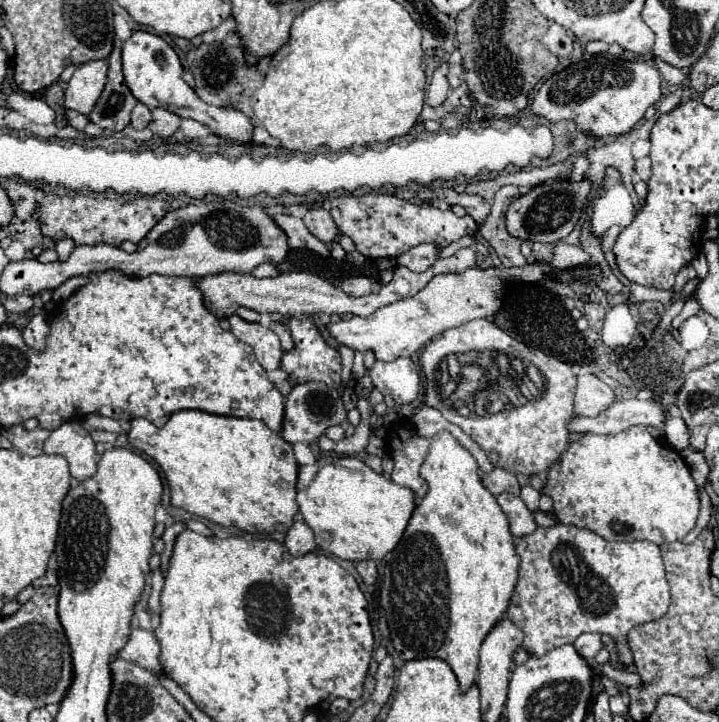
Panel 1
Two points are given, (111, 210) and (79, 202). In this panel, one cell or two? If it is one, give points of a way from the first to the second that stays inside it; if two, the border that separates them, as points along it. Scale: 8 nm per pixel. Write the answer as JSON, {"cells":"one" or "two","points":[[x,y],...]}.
{"cells":"one","points":[[99,205]]}

